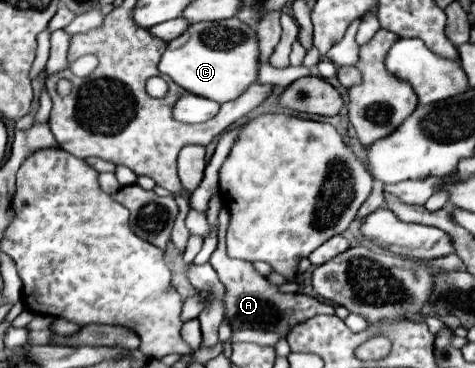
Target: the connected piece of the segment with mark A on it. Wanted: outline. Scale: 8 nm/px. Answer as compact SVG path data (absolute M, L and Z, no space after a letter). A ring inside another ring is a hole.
M223 206L220 209L218 215L219 230L218 230L218 247L210 258L210 264L218 277L222 279L222 283L226 285L226 319L232 323L232 327L250 327L250 329L260 329L260 331L276 331L276 333L282 333L286 335L290 331L290 327L314 317L314 315L320 315L320 313L326 313L326 315L332 315L334 313L334 307L328 305L328 303L322 303L314 297L308 297L308 295L284 295L278 291L276 285L272 285L270 281L266 281L266 277L262 277L260 273L254 271L252 263L250 261L242 261L242 259L232 259L228 257L226 253L226 233L230 223L230 211ZM292 311L294 311L294 319L292 319Z

